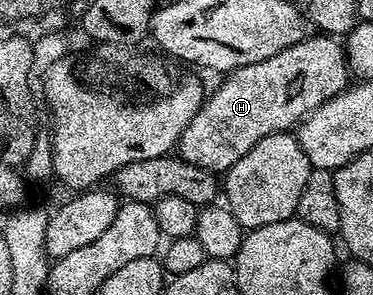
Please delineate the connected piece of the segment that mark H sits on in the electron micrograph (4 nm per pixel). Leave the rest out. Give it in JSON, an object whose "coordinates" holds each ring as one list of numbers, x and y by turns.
{"coordinates":[[322,32,314,36,301,39,297,44,285,48,285,52,277,52,277,56,269,56,269,60,257,60,257,64,245,64,230,71,224,77,227,79,212,94,210,91,206,95,197,116,189,120,189,128,185,128,185,132,179,138,178,157,212,172,225,172,233,164,237,164,237,160,241,160,241,156,245,156,245,152,249,152,249,148,253,148,257,140,298,127,308,114,325,104,325,100,347,89,351,73,344,43,338,37]]}

